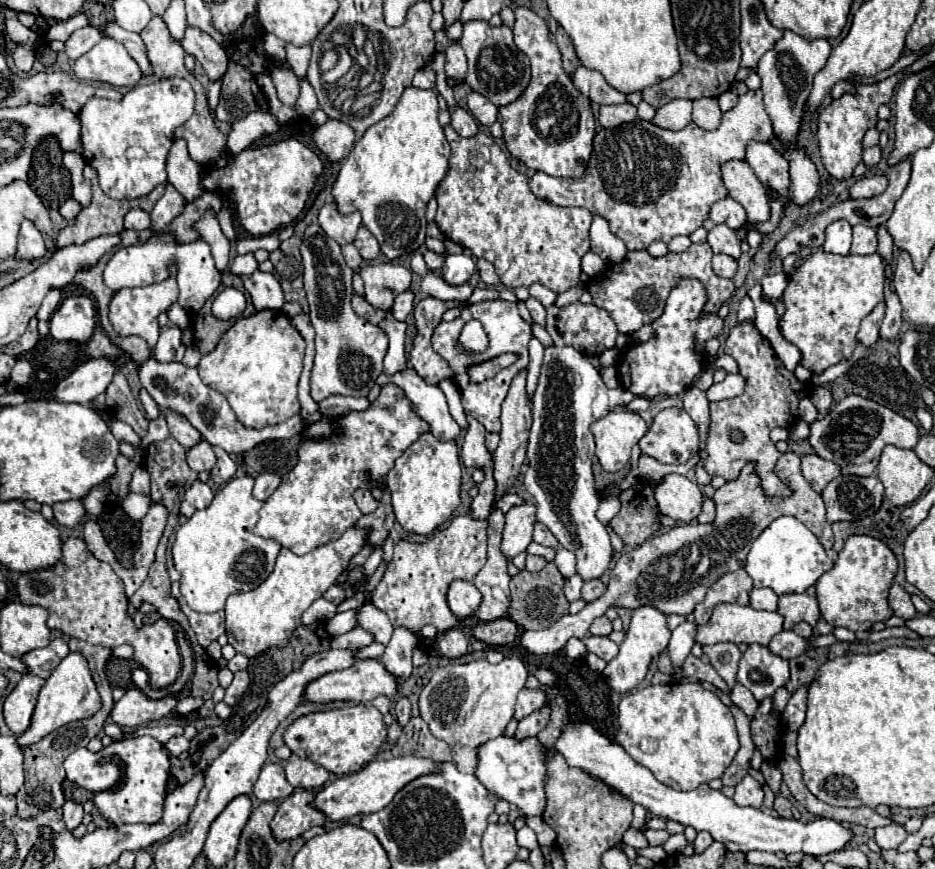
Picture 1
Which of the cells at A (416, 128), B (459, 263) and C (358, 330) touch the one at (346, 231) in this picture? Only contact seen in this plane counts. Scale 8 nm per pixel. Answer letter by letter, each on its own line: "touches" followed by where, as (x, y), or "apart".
A: touches (349, 213)
B: apart
C: touches (327, 235)

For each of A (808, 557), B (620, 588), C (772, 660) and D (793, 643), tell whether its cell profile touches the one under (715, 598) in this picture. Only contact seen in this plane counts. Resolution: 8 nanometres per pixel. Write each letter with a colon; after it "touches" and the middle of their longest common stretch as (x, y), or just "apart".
A: touches (749, 576)
B: touches (714, 583)
C: apart
D: apart

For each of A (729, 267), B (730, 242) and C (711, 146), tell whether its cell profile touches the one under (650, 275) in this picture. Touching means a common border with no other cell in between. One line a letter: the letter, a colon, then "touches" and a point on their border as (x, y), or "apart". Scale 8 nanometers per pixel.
A: touches (716, 273)
B: touches (710, 247)
C: touches (637, 249)

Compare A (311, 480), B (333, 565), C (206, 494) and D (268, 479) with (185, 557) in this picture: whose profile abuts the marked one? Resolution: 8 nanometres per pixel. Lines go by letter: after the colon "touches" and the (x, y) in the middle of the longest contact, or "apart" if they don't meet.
A: touches (262, 535)
B: touches (257, 585)
C: touches (203, 507)
D: touches (254, 495)

